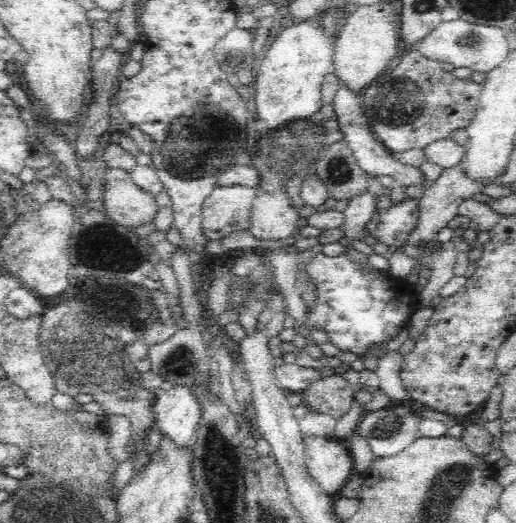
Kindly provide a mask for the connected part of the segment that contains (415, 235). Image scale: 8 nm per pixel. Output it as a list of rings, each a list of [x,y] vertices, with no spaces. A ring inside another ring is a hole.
[[[461,163],[443,169],[442,175],[433,183],[429,183],[428,189],[424,192],[421,200],[418,201],[419,216],[413,232],[410,233],[405,244],[401,247],[401,252],[410,259],[426,259],[432,257],[434,253],[440,251],[442,243],[438,240],[438,235],[442,229],[450,225],[450,221],[458,214],[458,207],[466,201],[472,199],[474,195],[481,193],[482,187],[470,181],[461,170]]]

